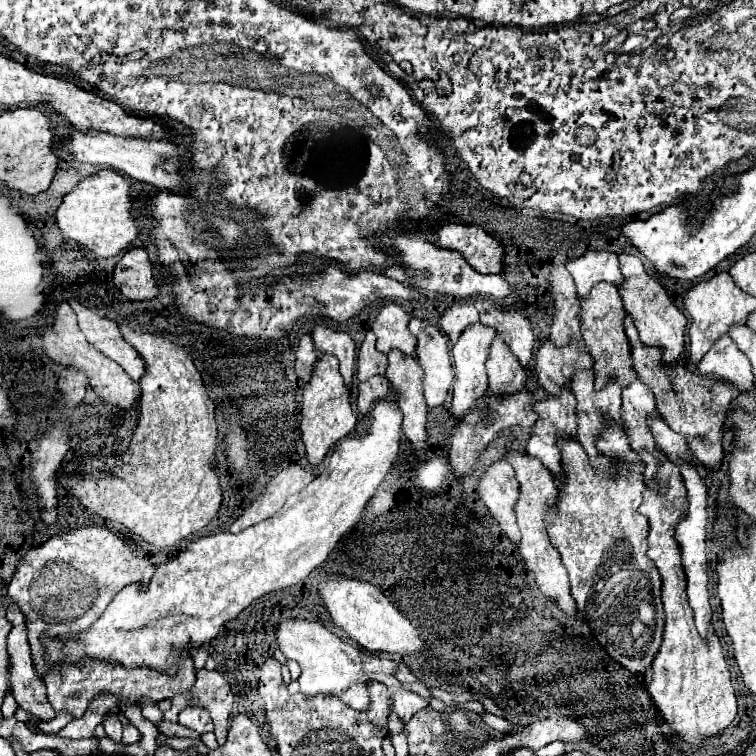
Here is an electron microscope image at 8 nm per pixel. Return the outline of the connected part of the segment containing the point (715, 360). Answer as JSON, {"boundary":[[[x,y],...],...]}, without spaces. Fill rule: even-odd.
{"boundary":[[[720,336],[696,368],[702,376],[718,376],[720,380],[732,382],[740,392],[752,388],[754,382],[750,360],[740,352],[740,348],[736,348],[730,336]]]}

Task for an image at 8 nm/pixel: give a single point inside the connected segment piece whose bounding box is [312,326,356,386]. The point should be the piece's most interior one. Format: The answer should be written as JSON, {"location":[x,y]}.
{"location":[335,342]}

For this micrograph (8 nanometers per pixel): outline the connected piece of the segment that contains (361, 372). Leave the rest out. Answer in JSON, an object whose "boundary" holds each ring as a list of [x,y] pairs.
{"boundary":[[[372,330],[366,332],[366,338],[358,350],[358,366],[356,366],[356,378],[366,380],[374,374],[386,372],[386,354],[376,350],[376,336]]]}

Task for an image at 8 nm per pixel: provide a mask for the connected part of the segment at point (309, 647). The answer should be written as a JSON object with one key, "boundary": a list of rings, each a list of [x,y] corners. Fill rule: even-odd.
{"boundary":[[[298,618],[280,620],[274,626],[274,636],[276,636],[276,648],[288,660],[296,660],[302,668],[302,674],[298,678],[302,694],[330,694],[340,698],[354,710],[368,708],[366,682],[372,680],[372,672],[394,674],[396,670],[394,660],[378,652],[362,650],[354,642],[342,642],[338,636],[334,636],[330,630],[326,630],[318,622],[298,620]]]}

